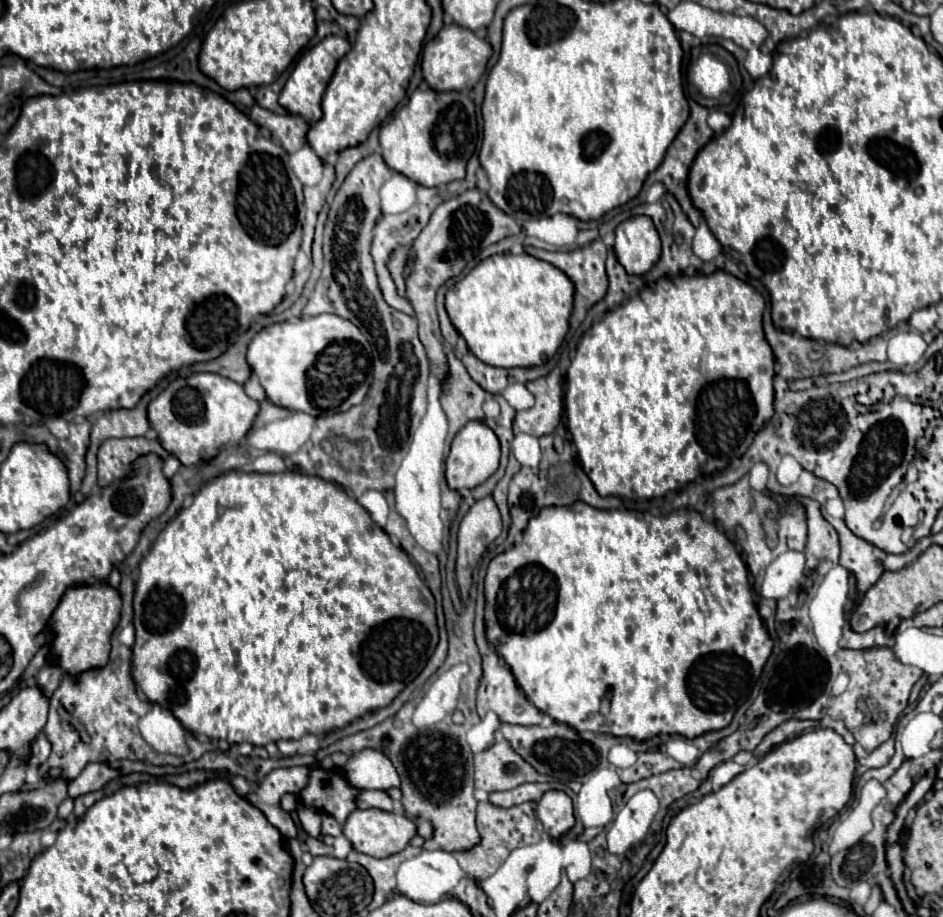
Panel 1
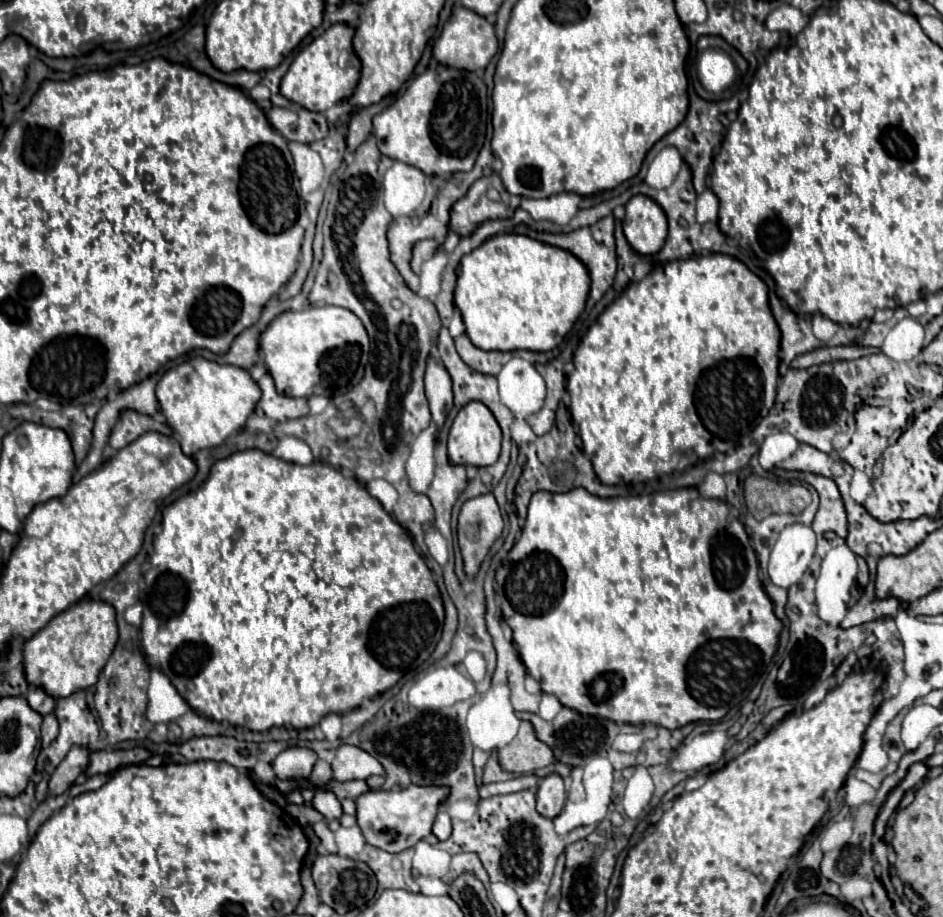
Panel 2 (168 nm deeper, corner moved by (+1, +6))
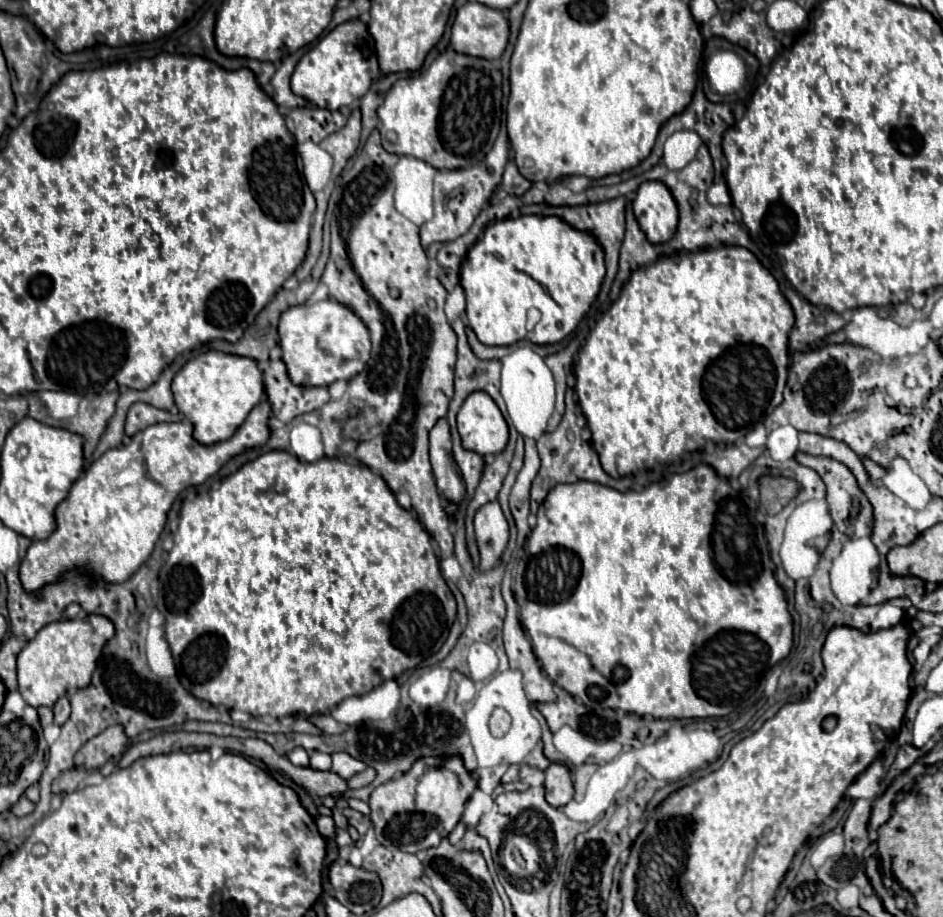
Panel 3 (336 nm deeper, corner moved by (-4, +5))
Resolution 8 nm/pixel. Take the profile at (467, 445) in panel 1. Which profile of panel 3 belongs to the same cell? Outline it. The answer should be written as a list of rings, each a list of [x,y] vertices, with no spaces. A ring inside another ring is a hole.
[[[473,391],[457,413],[457,427],[465,449],[481,455],[501,453],[507,445],[509,427],[497,403],[485,391]]]

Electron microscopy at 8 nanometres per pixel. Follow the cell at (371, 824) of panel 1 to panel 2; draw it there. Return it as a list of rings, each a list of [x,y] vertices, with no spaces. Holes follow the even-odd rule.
[[[408,786],[404,790],[370,790],[356,800],[356,822],[370,846],[376,846],[384,852],[400,852],[414,846],[418,840],[426,838],[432,832],[432,822],[436,816],[438,804],[444,800],[448,790],[440,790],[438,786]]]

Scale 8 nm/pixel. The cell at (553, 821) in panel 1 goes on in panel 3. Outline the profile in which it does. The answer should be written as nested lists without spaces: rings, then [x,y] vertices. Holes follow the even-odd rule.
[[[551,763],[545,771],[545,799],[553,807],[563,807],[573,799],[571,771],[563,763]]]

